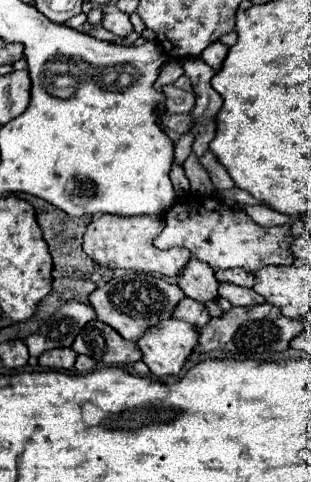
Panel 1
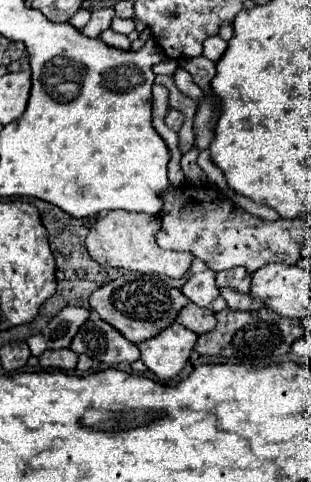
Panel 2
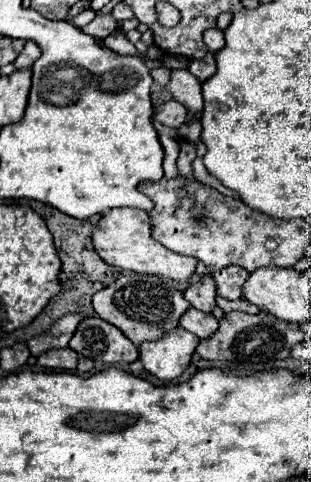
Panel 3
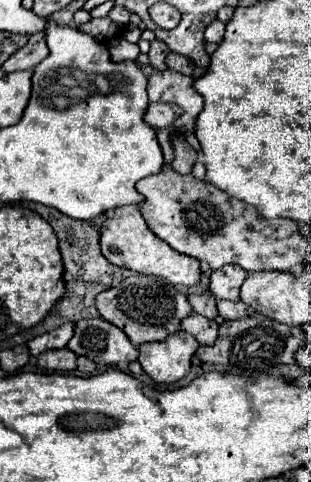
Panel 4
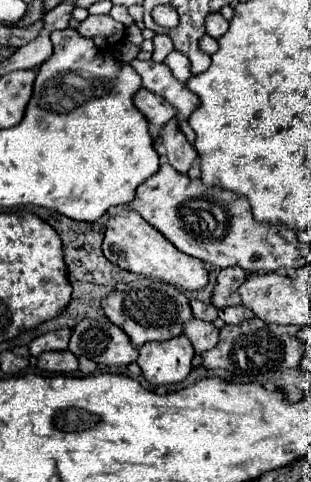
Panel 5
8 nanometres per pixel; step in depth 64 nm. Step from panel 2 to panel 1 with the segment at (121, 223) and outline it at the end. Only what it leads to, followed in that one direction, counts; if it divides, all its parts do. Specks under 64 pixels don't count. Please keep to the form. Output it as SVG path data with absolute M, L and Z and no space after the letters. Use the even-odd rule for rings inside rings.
M104 214L90 222L84 234L84 252L98 262L100 266L110 268L126 268L136 272L158 272L166 276L178 276L190 260L190 252L184 248L172 250L158 250L152 242L156 234L164 228L162 216L118 216L118 214Z

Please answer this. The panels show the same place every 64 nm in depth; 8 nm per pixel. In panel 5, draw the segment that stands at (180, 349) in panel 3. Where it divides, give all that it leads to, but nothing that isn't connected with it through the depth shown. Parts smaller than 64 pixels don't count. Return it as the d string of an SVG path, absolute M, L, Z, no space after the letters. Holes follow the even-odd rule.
M186 336L166 342L148 342L140 346L138 352L140 356L136 362L152 386L178 384L186 380L192 370L190 362L194 358L194 348Z

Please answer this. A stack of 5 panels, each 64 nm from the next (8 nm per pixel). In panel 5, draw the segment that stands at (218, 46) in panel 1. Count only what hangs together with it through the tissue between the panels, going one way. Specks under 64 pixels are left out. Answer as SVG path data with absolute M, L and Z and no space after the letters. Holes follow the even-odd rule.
M212 12L206 16L206 32L212 38L220 38L228 30L228 20L220 16L220 12Z

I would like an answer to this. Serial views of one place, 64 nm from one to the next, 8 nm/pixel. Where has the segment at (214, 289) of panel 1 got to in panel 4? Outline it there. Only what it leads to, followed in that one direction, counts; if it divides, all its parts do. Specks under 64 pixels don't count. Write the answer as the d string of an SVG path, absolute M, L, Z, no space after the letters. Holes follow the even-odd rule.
M204 292L200 296L190 294L188 302L192 304L192 308L194 308L196 314L202 314L206 318L214 318L216 316L216 302L214 302L214 298L212 298L210 292Z

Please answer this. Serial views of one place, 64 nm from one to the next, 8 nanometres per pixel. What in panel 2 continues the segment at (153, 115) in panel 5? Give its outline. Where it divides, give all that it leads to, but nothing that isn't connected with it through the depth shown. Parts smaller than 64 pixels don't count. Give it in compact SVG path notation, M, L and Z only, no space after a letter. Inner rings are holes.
M170 108L168 110L168 116L166 116L166 126L168 128L172 128L174 132L178 132L180 130L180 126L182 126L182 122L184 122L184 114L180 112L180 110L174 110L174 108Z

